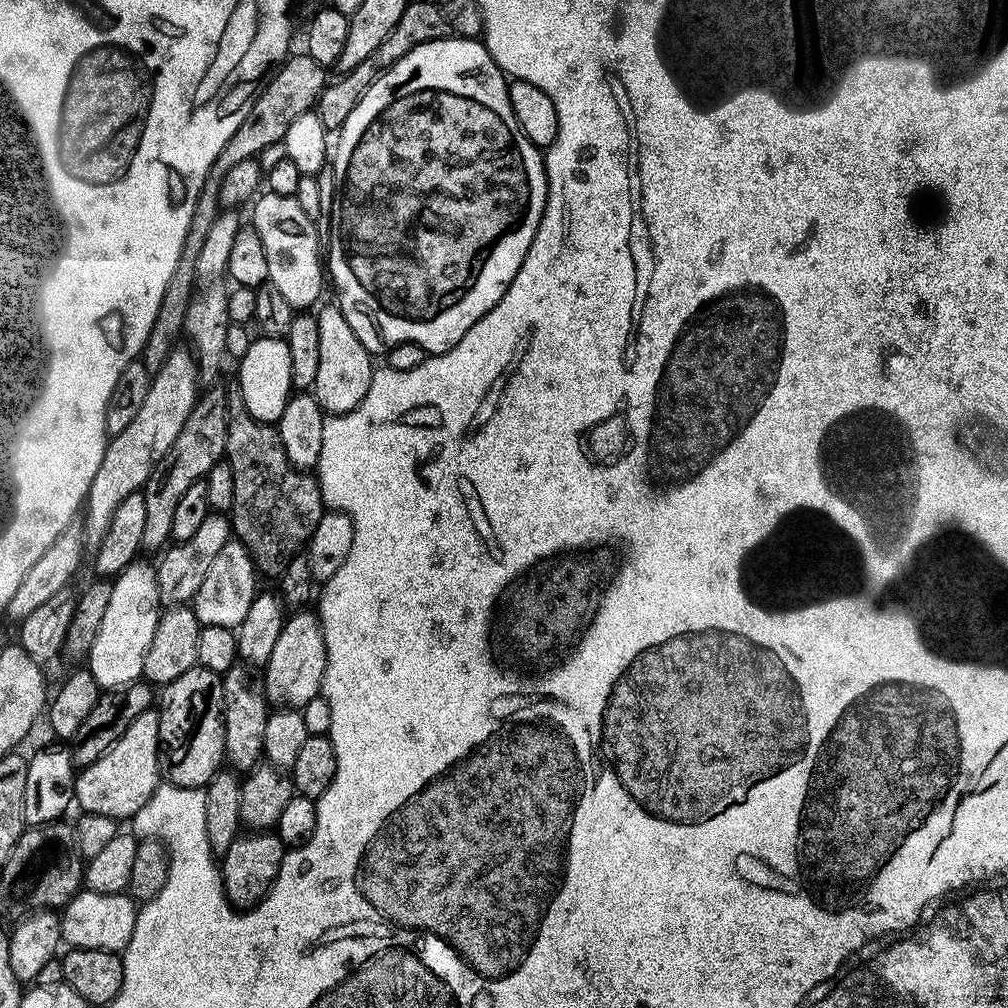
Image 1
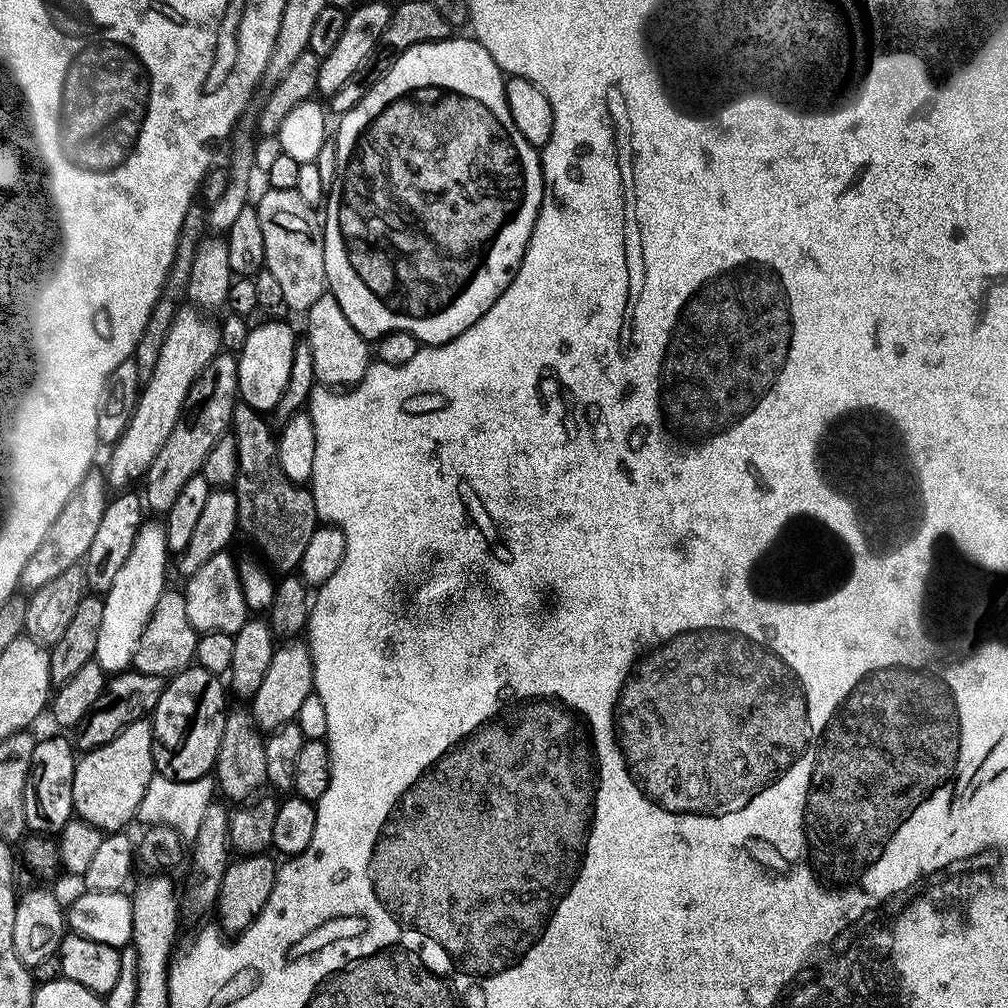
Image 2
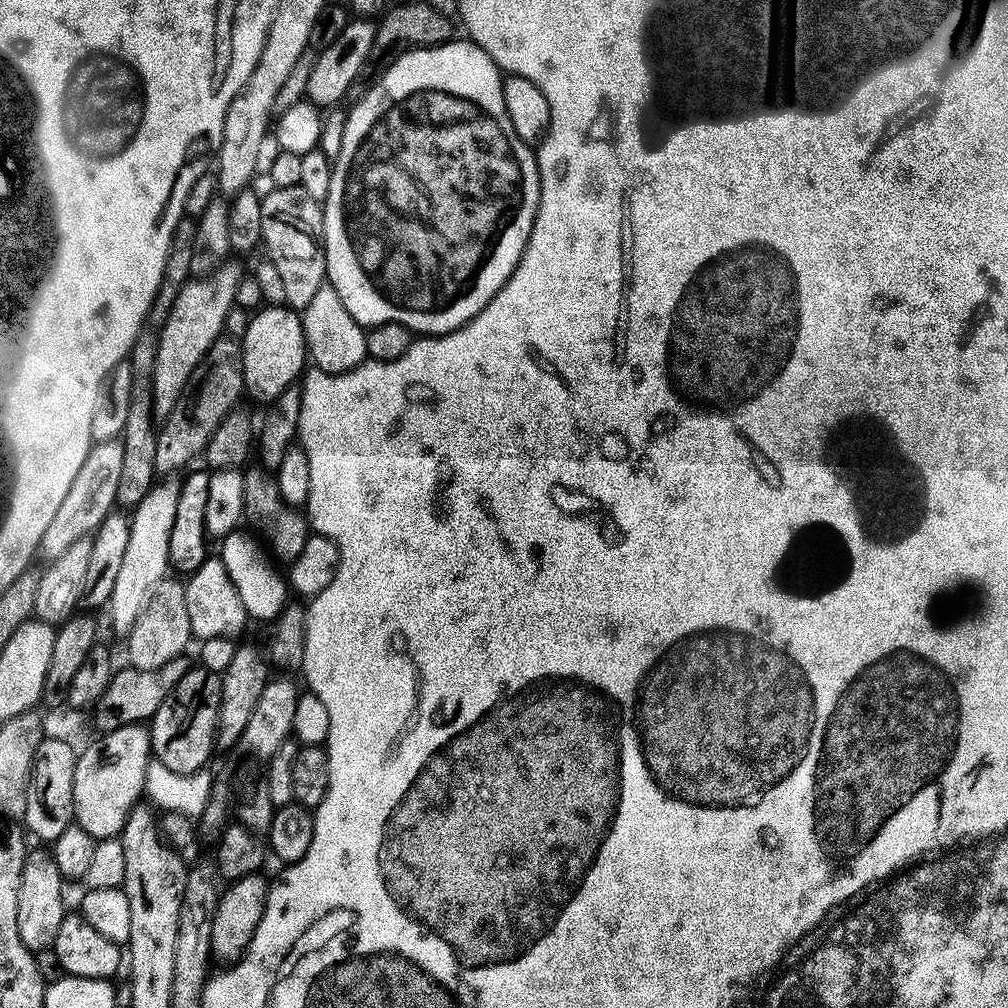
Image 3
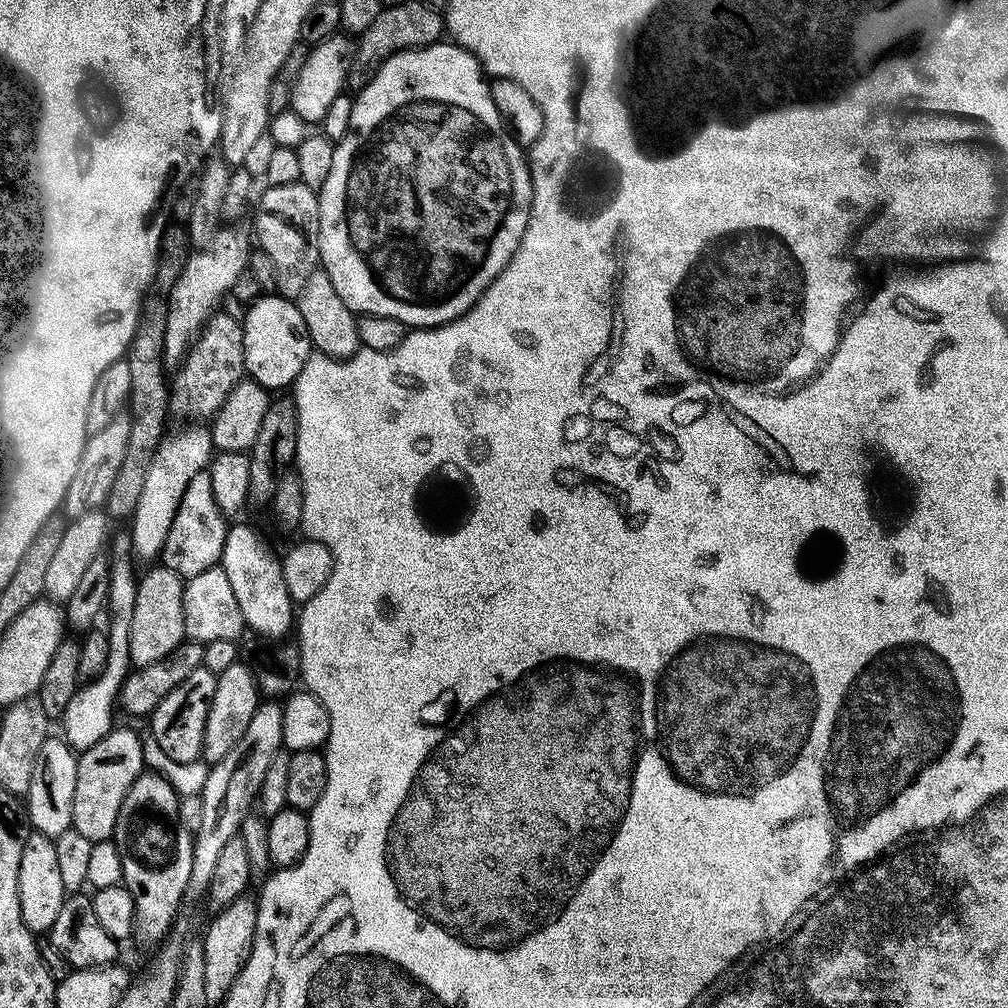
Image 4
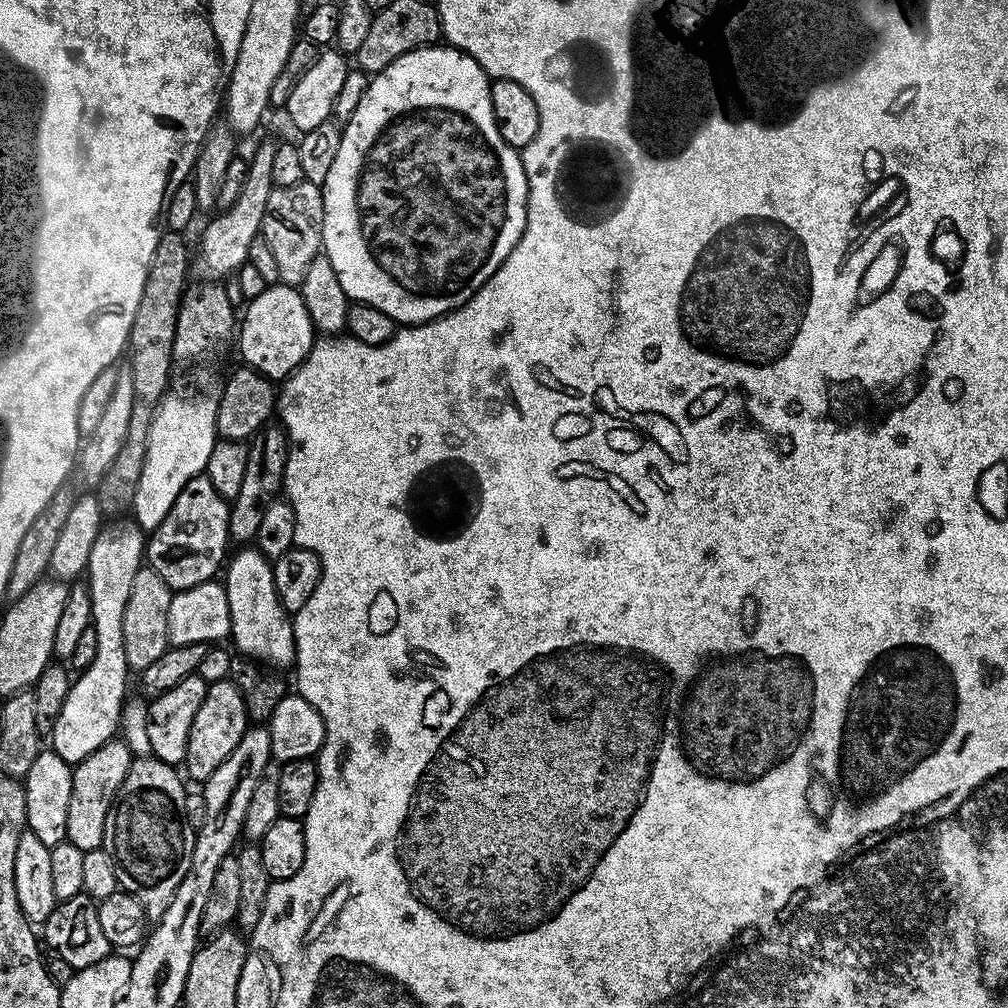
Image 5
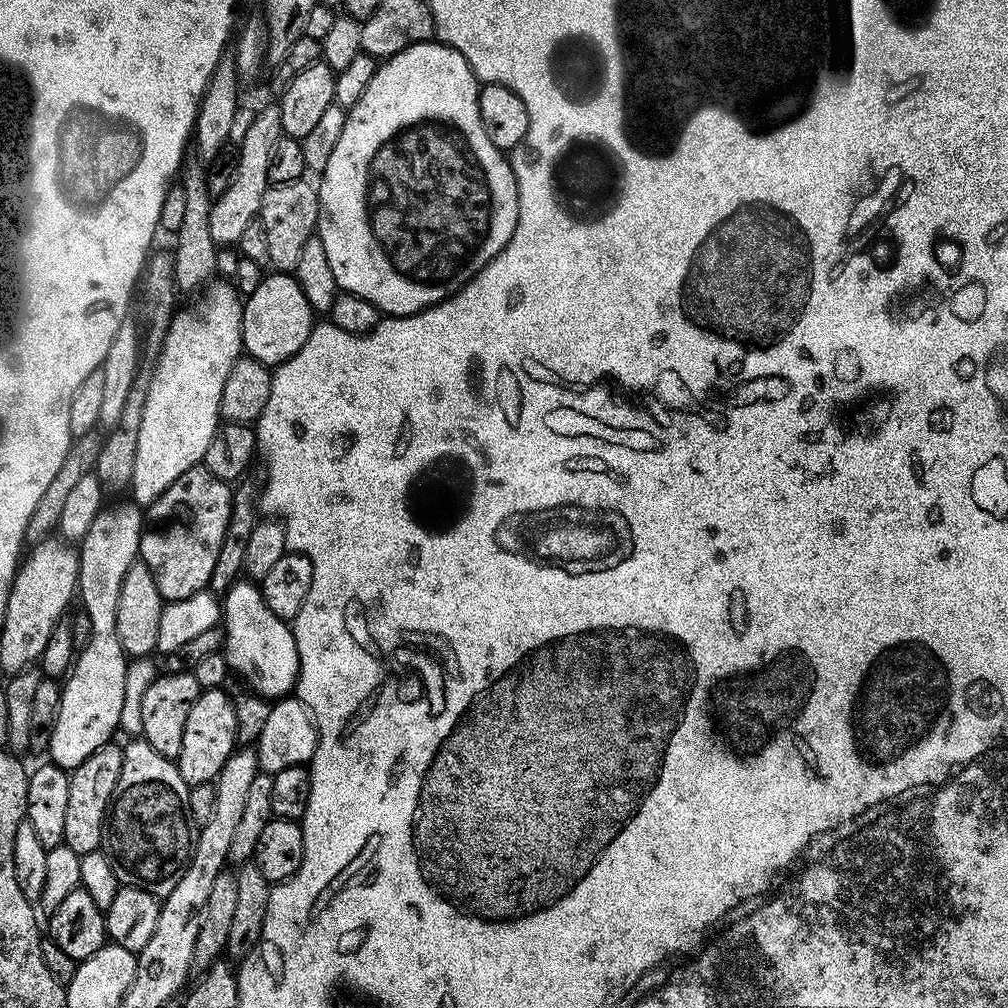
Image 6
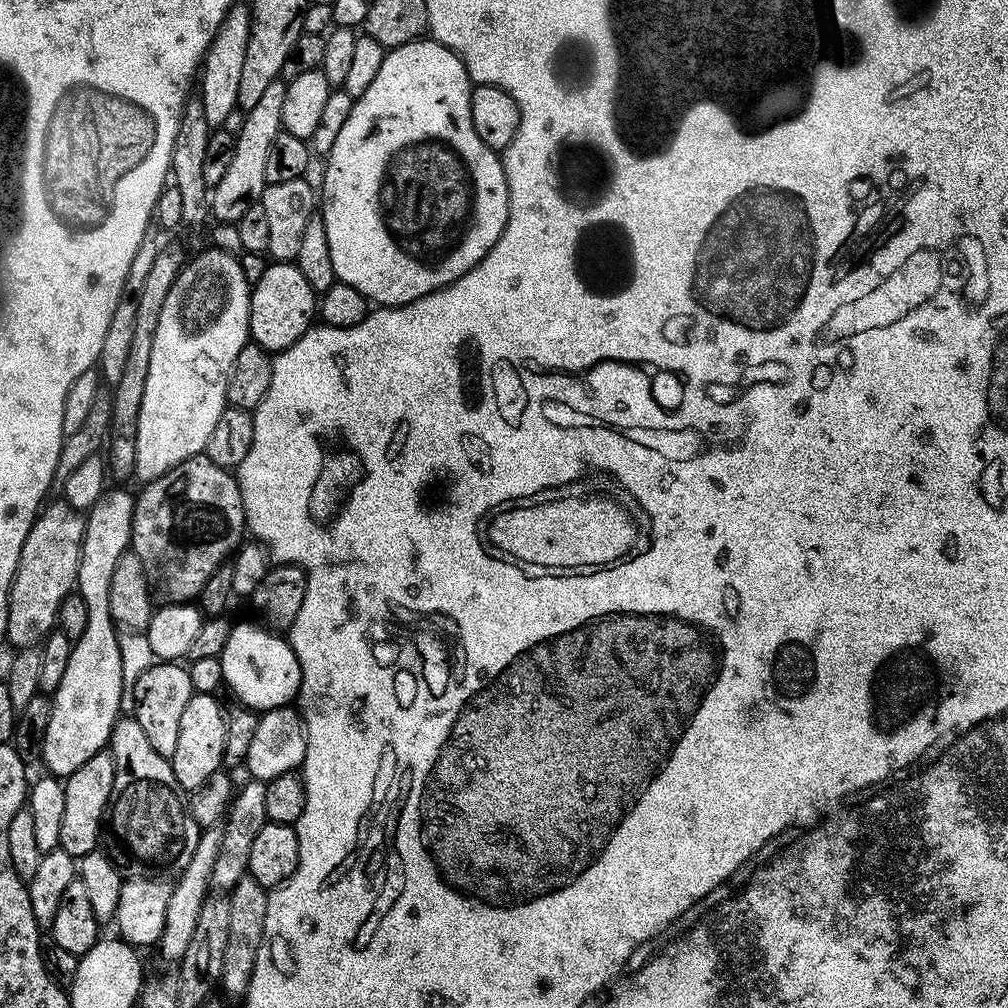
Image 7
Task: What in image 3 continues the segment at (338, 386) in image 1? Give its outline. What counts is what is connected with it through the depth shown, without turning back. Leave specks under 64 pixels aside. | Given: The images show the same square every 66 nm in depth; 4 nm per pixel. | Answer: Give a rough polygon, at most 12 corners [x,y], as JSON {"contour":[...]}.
{"contour":[[325,282],[299,313],[307,355],[324,372],[368,356],[366,332]]}

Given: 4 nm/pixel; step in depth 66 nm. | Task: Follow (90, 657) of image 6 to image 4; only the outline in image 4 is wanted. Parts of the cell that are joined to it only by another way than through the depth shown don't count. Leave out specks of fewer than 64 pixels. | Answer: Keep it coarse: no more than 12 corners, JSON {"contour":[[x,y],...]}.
{"contour":[[111,541],[106,666],[70,698],[62,739],[82,753],[111,732],[130,671],[132,542]]}

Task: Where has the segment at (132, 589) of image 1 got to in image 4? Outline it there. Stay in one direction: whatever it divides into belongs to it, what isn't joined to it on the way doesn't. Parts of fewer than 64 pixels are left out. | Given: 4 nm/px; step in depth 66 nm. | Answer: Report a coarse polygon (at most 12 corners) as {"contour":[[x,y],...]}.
{"contour":[[211,431],[165,435],[130,517],[133,553],[156,560]]}

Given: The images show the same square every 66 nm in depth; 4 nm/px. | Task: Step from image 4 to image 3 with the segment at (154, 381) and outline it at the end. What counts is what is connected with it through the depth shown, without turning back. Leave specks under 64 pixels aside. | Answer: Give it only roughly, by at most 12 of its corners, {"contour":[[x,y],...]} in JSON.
{"contour":[[155,343],[133,344],[130,414],[117,505],[135,510],[154,487]]}

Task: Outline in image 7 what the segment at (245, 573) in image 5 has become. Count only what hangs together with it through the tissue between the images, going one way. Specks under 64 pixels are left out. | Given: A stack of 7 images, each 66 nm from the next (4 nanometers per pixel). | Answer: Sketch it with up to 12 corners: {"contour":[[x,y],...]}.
{"contour":[[233,623],[220,655],[227,691],[266,713],[299,697],[283,635]]}

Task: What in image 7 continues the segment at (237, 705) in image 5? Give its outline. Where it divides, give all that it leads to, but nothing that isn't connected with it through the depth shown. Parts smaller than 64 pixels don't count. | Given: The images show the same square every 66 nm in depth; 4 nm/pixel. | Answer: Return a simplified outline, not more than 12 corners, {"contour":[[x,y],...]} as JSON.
{"contour":[[213,694],[186,702],[170,757],[185,793],[221,771],[226,708]]}

